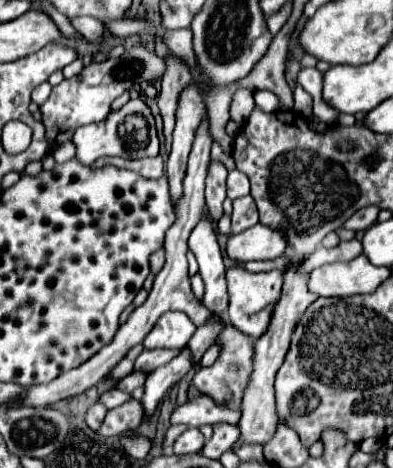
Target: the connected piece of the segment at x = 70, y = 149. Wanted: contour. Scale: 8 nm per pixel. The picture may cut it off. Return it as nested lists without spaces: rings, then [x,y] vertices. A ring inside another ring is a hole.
[[[66,142],[66,144],[58,146],[58,148],[52,152],[52,156],[54,156],[56,162],[66,162],[66,160],[70,160],[70,158],[76,156],[76,148],[74,148],[72,142]]]

